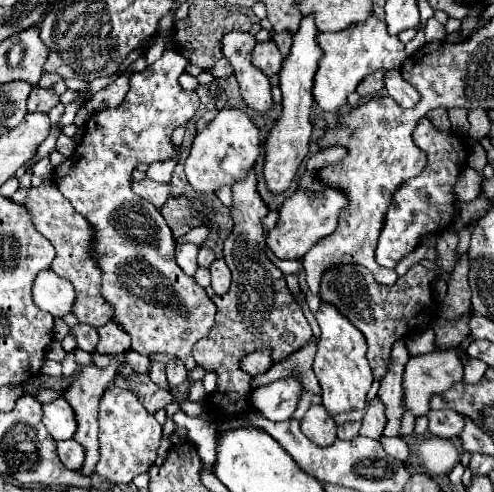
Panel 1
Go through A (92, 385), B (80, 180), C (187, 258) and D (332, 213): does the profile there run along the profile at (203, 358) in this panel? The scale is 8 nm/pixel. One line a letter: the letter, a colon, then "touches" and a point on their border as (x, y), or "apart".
A: apart
B: touches (207, 335)
C: apart
D: touches (266, 239)

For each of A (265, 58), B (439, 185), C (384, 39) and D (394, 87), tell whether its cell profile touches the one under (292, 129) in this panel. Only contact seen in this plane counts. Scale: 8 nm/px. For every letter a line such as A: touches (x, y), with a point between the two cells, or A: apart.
A: touches (280, 66)
B: apart
C: touches (317, 65)
D: apart

